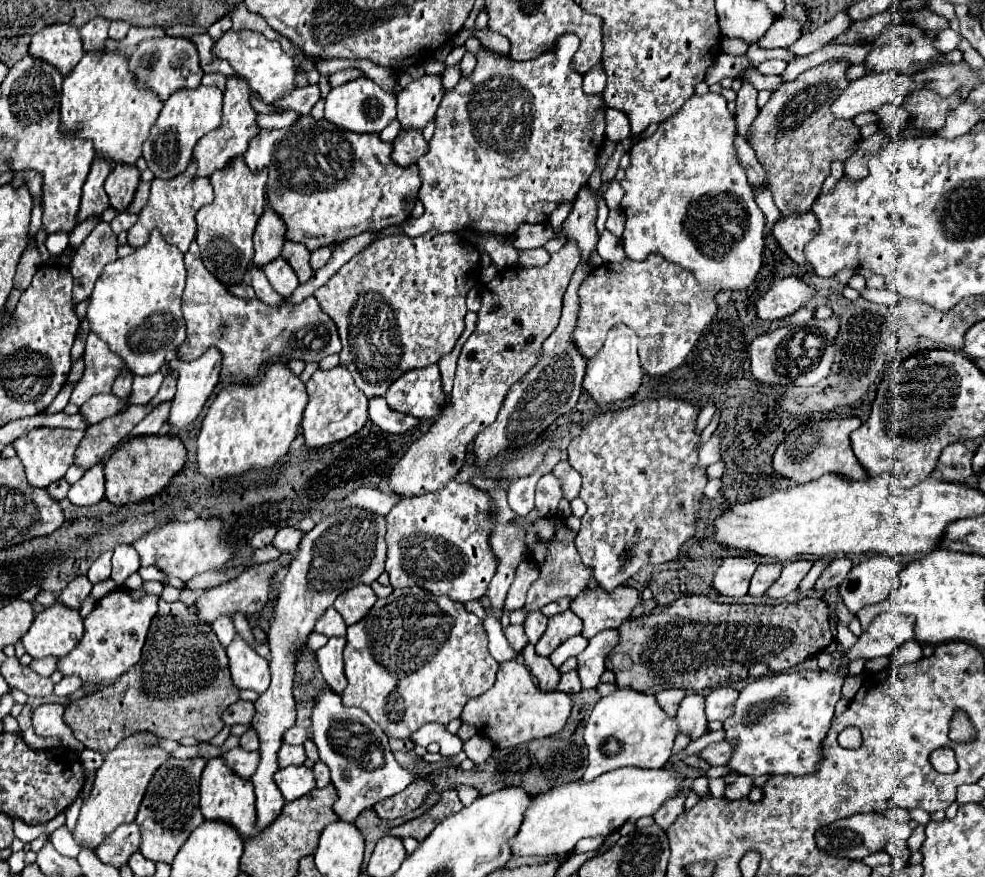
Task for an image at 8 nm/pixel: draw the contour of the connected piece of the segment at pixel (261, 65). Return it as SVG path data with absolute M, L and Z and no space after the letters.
M228 30L226 34L222 34L214 46L212 46L212 54L220 60L228 60L230 66L236 70L238 76L248 80L248 86L252 92L256 92L266 104L272 104L274 100L282 98L284 94L288 94L290 90L296 88L294 84L294 62L288 54L284 54L284 50L280 48L280 42L272 42L266 40L266 36L252 32L252 30Z

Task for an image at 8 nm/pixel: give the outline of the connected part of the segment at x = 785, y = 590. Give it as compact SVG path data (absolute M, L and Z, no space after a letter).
M808 560L786 562L780 578L766 590L766 596L768 598L784 598L784 596L788 596L790 592L794 592L798 588L798 584L802 582L802 578L808 574L810 568L812 568L812 562L808 562Z

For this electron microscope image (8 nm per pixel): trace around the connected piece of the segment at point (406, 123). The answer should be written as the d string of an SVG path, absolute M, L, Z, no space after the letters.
M422 76L420 80L410 82L404 90L398 92L398 122L402 130L424 130L428 122L434 120L440 100L444 98L442 76Z

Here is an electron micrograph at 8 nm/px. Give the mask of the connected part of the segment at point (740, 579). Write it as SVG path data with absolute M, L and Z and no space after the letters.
M748 556L726 558L714 574L712 588L722 596L744 596L748 594L748 584L758 564Z

